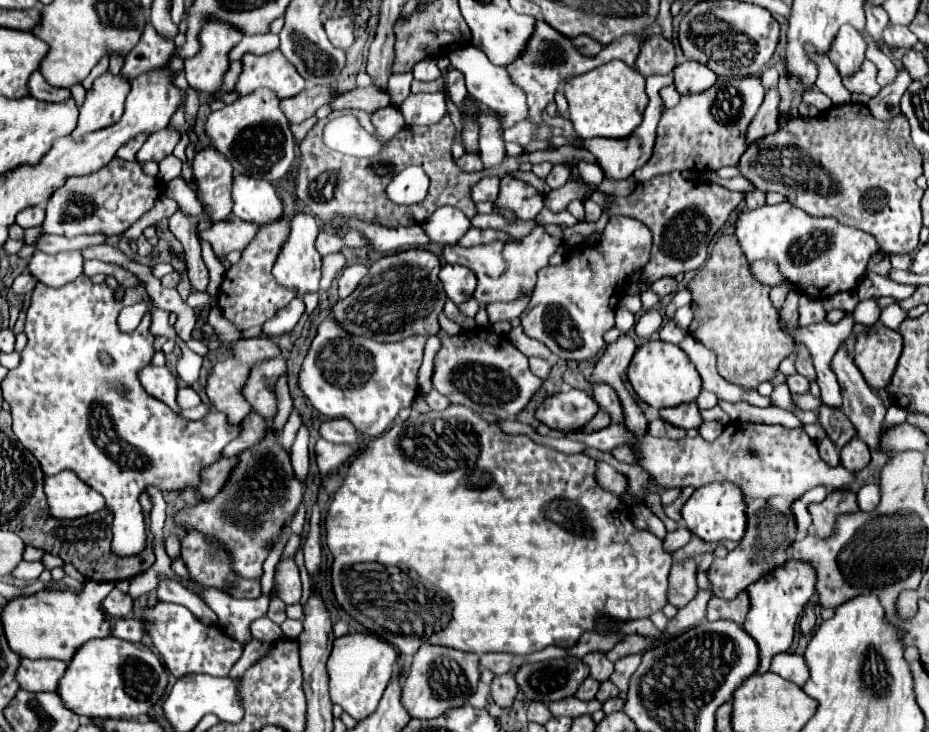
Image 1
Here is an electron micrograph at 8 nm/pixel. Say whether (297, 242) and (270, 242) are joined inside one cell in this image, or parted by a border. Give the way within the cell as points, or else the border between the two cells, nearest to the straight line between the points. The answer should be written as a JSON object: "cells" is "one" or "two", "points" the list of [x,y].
{"cells":"two","points":[[295,212],[292,215],[288,238],[283,242],[272,269],[273,276],[278,282]]}

